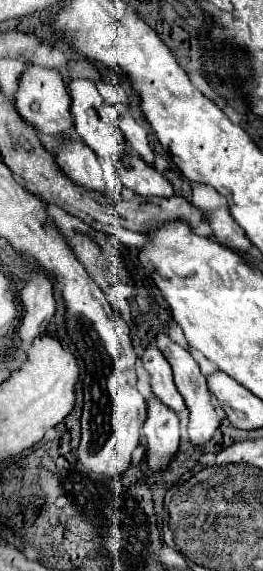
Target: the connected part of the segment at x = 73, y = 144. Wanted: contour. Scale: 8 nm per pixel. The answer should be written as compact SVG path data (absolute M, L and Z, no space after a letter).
M63 136L57 140L57 152L55 162L59 168L77 184L89 188L89 190L105 190L103 170L95 156L95 152L71 136Z

